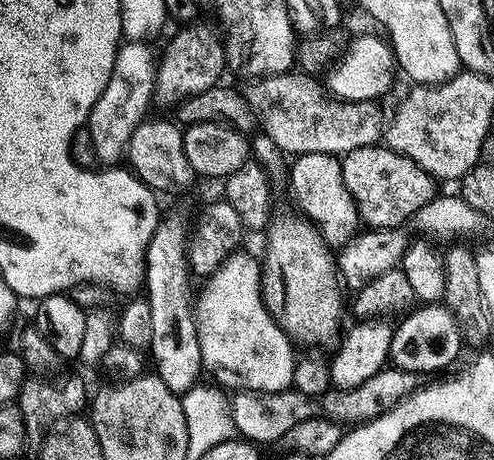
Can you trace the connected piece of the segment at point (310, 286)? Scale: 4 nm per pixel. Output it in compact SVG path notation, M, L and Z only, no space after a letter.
M301 213L278 214L271 217L266 237L266 259L260 262L262 276L262 302L267 312L274 318L274 322L284 331L291 343L302 346L330 346L339 341L343 333L342 313L347 313L348 302L342 299L344 282L340 277L340 269L336 261L336 254L332 247L322 238L321 231Z

